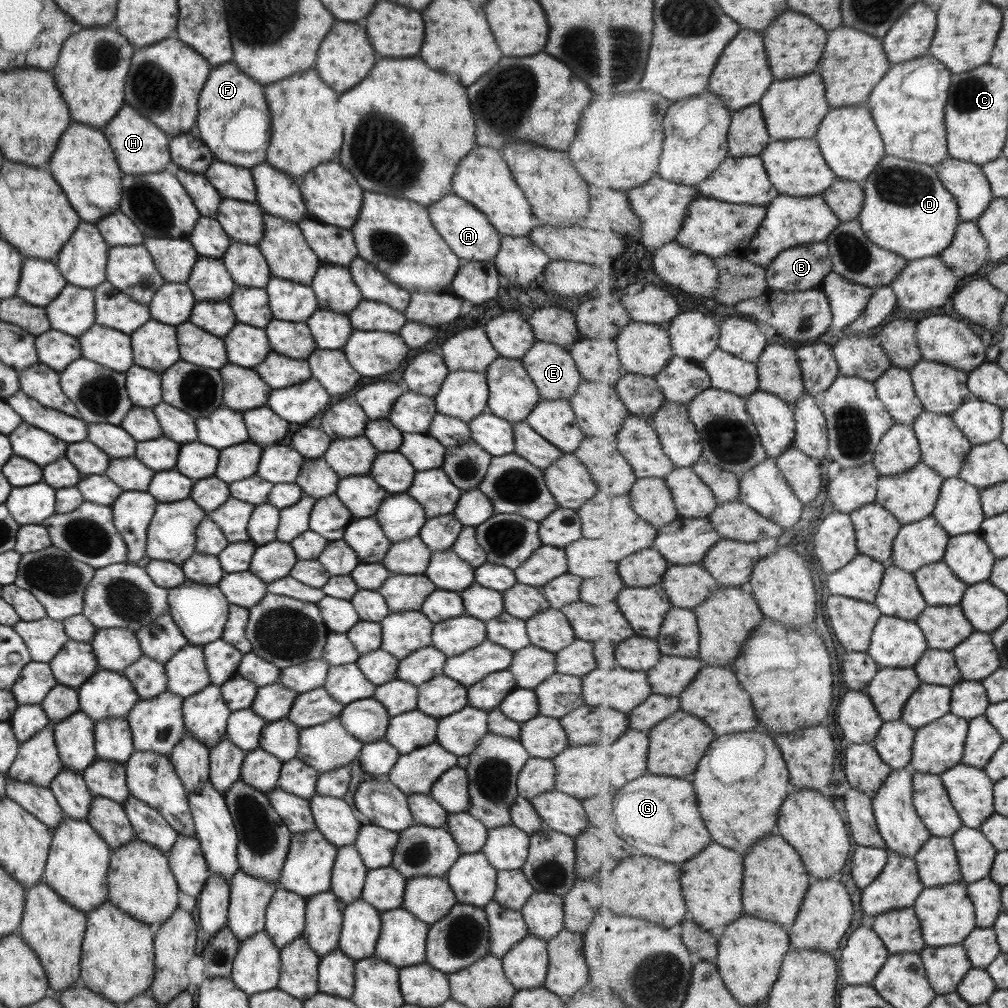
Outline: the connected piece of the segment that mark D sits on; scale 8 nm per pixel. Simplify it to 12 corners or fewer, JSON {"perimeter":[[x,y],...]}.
{"perimeter":[[886,155],[859,221],[911,261],[940,255],[961,223],[929,164]]}

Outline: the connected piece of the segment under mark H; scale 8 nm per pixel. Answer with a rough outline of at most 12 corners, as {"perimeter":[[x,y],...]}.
{"perimeter":[[124,105],[103,127],[123,175],[170,168],[169,136]]}

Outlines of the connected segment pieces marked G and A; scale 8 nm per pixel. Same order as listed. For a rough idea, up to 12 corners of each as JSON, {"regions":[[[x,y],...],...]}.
{"regions":[[[691,778],[618,789],[616,833],[681,866],[711,844]],[[452,193],[426,208],[461,261],[491,261],[499,233]]]}

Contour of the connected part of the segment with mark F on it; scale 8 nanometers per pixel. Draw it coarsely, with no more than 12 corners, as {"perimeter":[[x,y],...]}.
{"perimeter":[[231,62],[210,68],[194,133],[215,160],[249,169],[268,142],[248,153],[222,142],[234,113],[270,118],[261,85]]}

